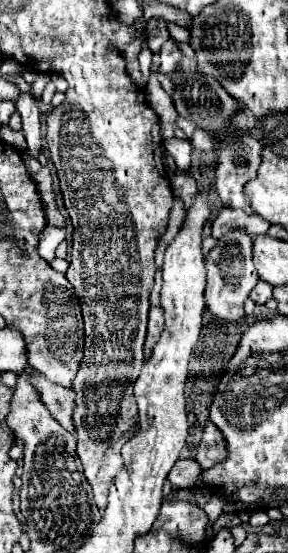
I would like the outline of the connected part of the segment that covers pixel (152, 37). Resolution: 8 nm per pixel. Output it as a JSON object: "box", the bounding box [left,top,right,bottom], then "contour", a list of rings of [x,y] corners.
{"box":[147,19,169,53],"contour":[[[151,19],[147,23],[147,47],[151,53],[159,53],[161,45],[169,39],[167,23],[163,19]]]}

